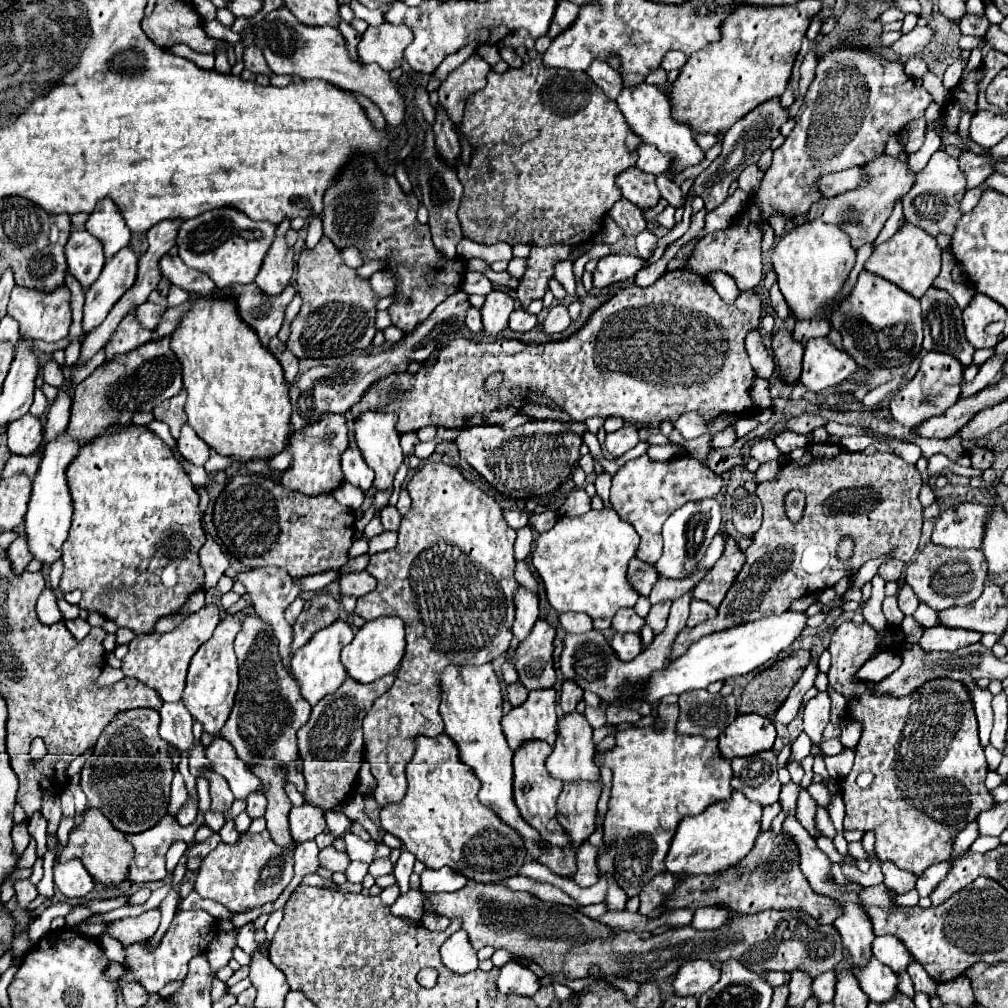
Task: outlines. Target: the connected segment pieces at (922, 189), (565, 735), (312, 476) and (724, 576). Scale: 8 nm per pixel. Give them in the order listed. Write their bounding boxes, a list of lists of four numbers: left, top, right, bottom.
[[906,151,966,237],[546,709,600,781],[280,415,348,495],[692,537,746,607]]

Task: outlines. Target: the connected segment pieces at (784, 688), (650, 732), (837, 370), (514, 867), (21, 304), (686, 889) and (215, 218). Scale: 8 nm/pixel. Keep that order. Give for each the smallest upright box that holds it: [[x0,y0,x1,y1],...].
[[740,649,810,717],[596,705,732,897],[800,337,858,391],[380,733,528,883],[8,285,72,343],[660,831,838,925],[176,209,276,289]]

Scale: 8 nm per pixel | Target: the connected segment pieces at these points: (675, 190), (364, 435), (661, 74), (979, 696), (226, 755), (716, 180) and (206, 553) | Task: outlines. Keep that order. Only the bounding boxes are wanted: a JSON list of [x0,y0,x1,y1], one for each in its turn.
[[656,175,684,209],[354,411,404,491],[644,67,670,95],[966,681,992,747],[206,735,264,799],[688,99,788,213],[200,535,230,589]]

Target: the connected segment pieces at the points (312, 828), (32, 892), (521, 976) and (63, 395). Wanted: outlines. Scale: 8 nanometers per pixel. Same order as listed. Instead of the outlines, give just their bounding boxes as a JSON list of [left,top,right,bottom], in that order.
[[290,805,326,843],[14,879,38,907],[498,963,540,997],[44,391,70,441]]

